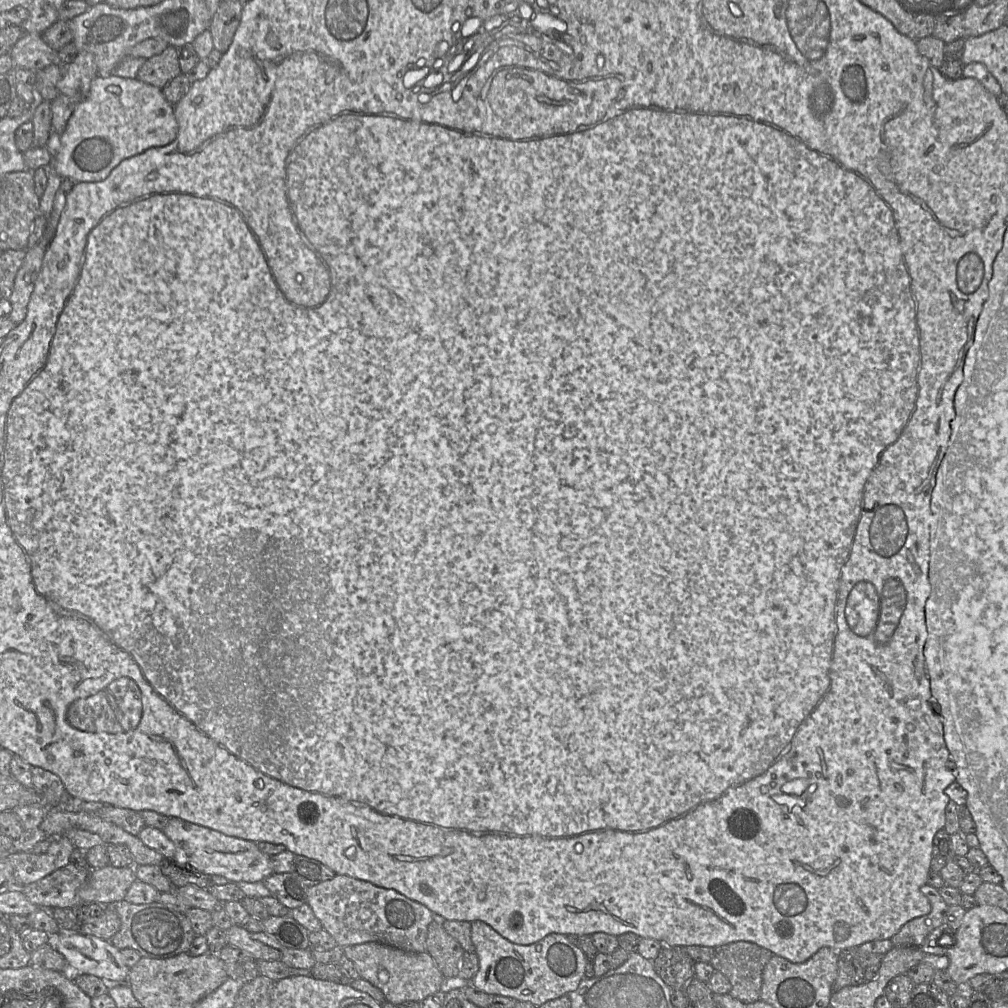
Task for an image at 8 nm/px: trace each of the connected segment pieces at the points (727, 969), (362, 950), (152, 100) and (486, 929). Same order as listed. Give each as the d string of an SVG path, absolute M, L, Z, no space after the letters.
M735 941L713 948L710 963L731 983L733 998L753 1003L760 999L763 969L772 955L753 942Z
M377 942L346 946L344 955L355 965L360 978L380 989L387 1002L400 1005L405 1002L421 1003L428 996L440 991L444 976L427 951L409 953Z
M96 76L88 95L79 101L70 116L64 132L60 136L60 148L53 156L49 169L62 178L77 182L97 182L105 179L123 160L140 154L148 149L170 144L178 134L178 123L174 105L164 97L162 90L141 82L136 78Z
M481 920L471 923L471 940L479 958L479 970L470 983L492 995L528 1001L539 1007L576 990L585 978L586 954L564 934L551 933L530 945L518 945Z

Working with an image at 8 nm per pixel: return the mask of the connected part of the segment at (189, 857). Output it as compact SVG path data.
M176 817L169 818L162 831L175 845L173 860L182 865L189 865L203 874L219 875L233 883L263 882L273 874L271 856L261 852L253 841L228 836Z

